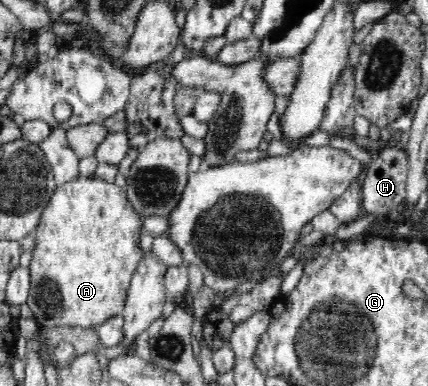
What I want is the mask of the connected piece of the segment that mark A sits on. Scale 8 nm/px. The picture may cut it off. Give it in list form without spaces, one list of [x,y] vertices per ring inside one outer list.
[[[79,176],[63,183],[43,209],[36,228],[36,247],[29,264],[31,290],[27,304],[41,329],[53,326],[69,330],[72,327],[93,327],[122,316],[133,273],[144,251],[139,243],[142,228],[140,216],[120,186],[101,181],[94,176]]]

